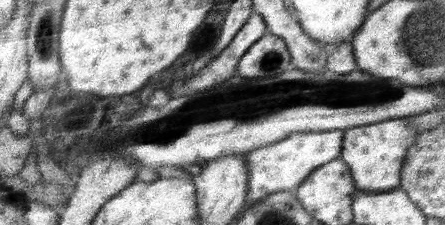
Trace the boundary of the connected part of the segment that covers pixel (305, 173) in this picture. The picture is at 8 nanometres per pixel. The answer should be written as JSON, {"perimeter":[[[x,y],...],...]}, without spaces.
{"perimeter":[[[346,130],[303,131],[293,133],[275,145],[249,152],[247,161],[251,173],[251,190],[247,203],[252,206],[272,194],[297,190],[317,169],[342,157],[345,140]]]}

